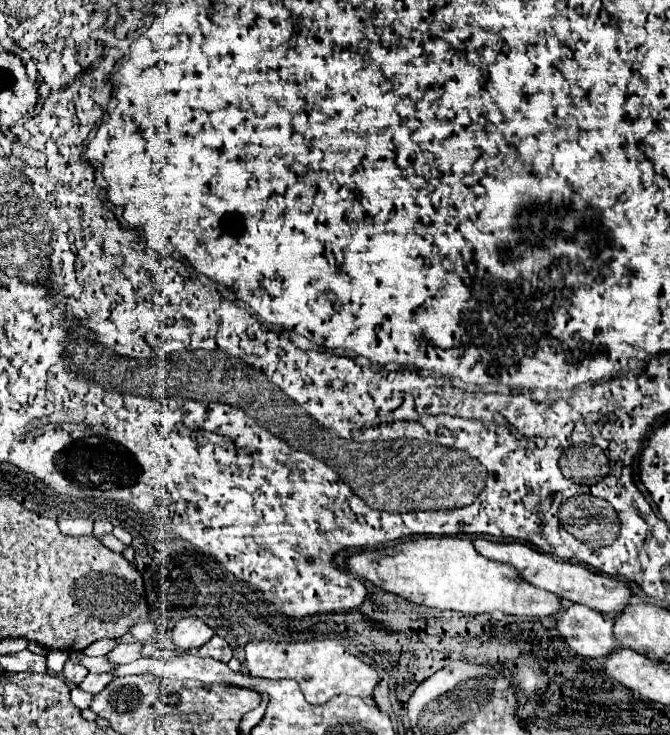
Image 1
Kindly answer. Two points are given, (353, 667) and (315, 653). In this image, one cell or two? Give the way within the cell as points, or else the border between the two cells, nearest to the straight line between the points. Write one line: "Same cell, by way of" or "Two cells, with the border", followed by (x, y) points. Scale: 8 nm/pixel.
Same cell, by way of (334, 655)

